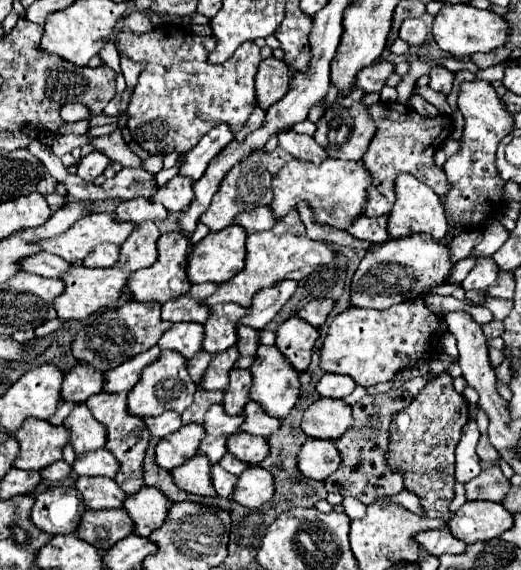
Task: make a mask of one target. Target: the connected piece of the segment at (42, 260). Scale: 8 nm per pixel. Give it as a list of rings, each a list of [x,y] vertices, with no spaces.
[[[42,251],[40,255],[32,255],[32,257],[22,261],[22,269],[24,271],[38,273],[42,277],[54,277],[54,279],[60,279],[60,275],[70,271],[72,267],[74,265],[66,263],[66,259],[58,259],[56,255],[46,253],[46,251]]]

